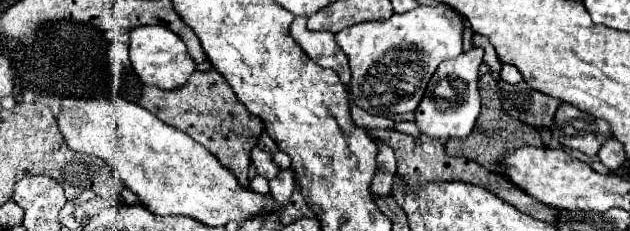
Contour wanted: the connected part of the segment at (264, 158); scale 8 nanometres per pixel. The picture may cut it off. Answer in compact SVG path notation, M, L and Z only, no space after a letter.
M254 147L250 157L252 157L252 161L254 161L256 169L258 169L258 175L262 175L262 177L266 177L266 179L274 179L276 175L280 175L282 169L274 163L274 159L272 159L270 153L262 151L260 147Z

